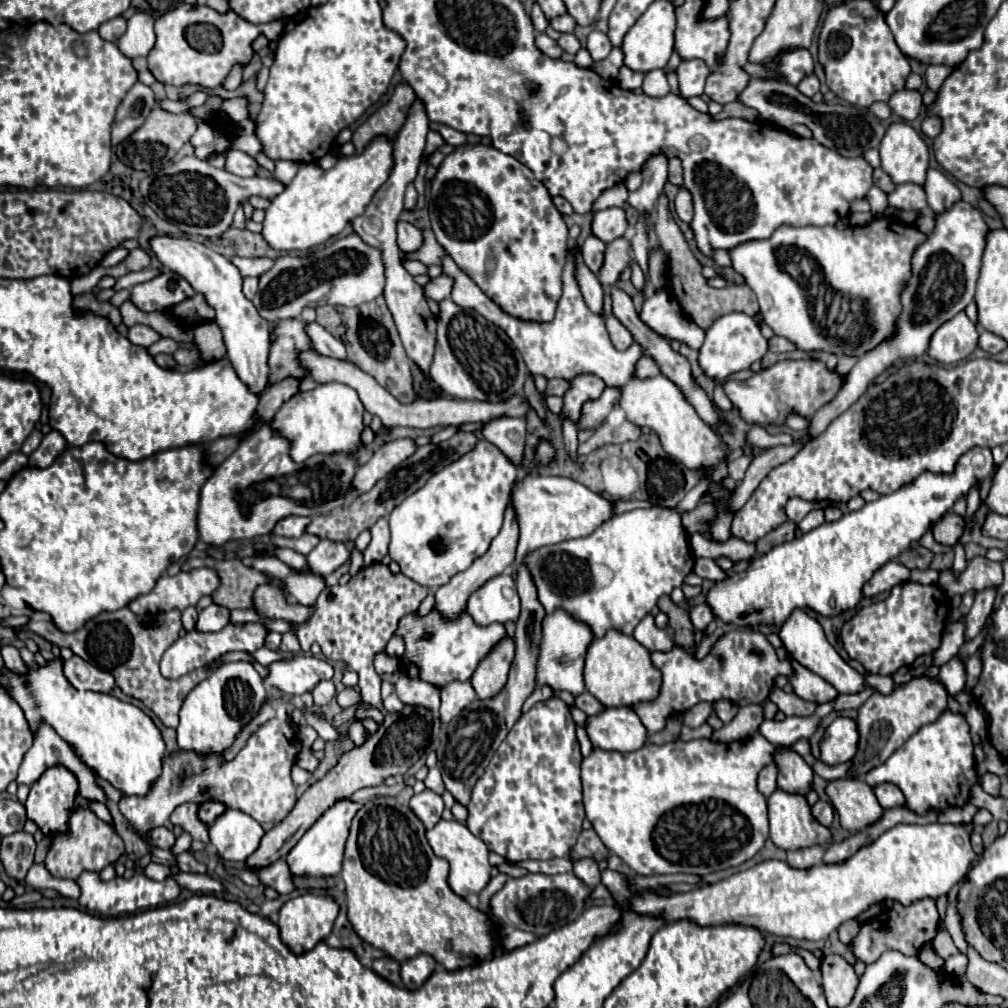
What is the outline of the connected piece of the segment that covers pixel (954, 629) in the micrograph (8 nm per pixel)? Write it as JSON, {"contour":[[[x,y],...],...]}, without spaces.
{"contour":[[[958,620],[952,626],[946,626],[946,630],[942,634],[942,644],[934,652],[934,664],[940,666],[940,664],[948,662],[960,650],[962,644],[964,644],[964,620]]]}

